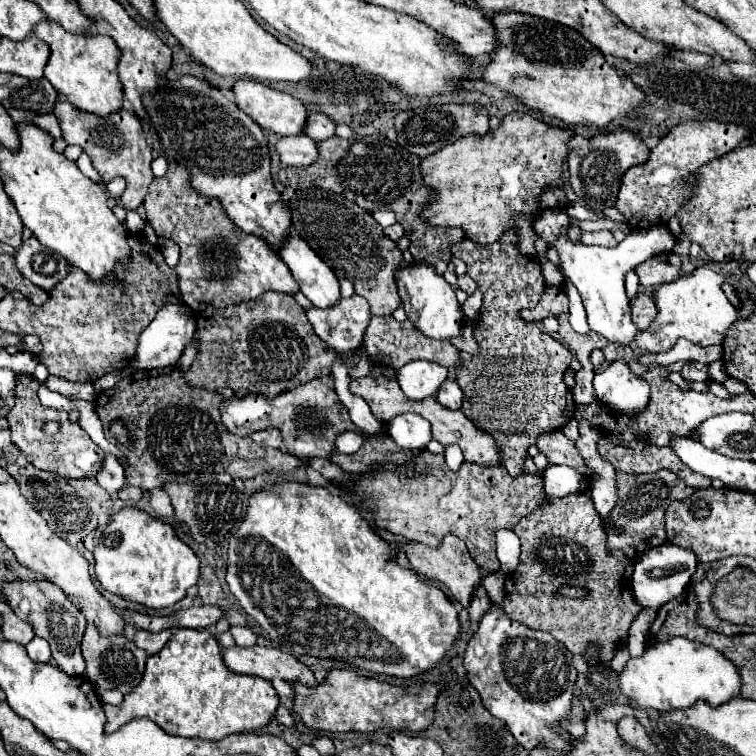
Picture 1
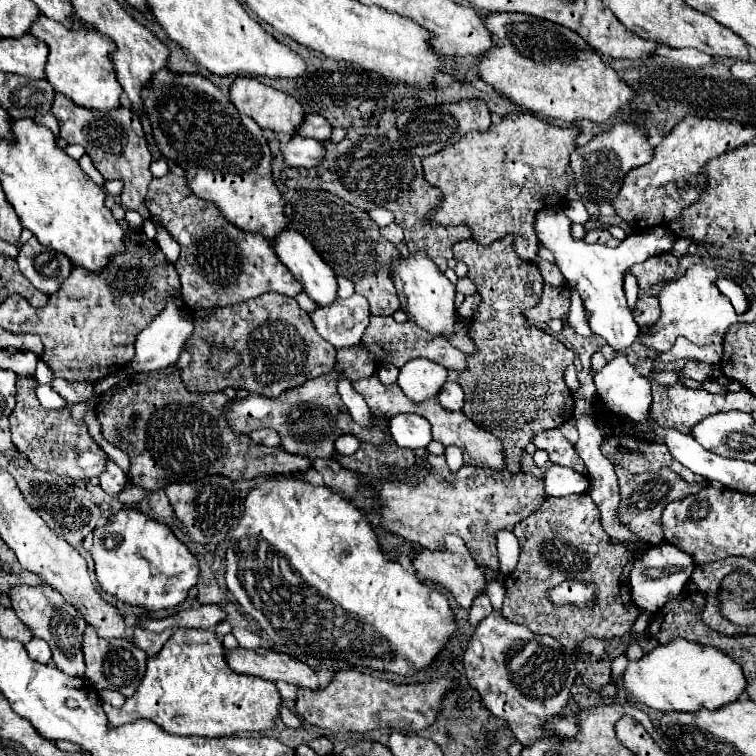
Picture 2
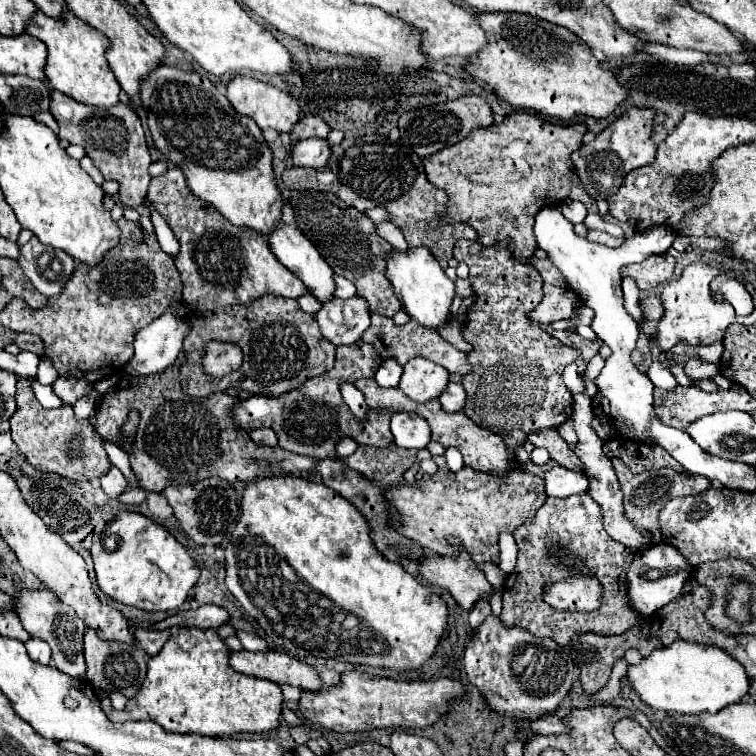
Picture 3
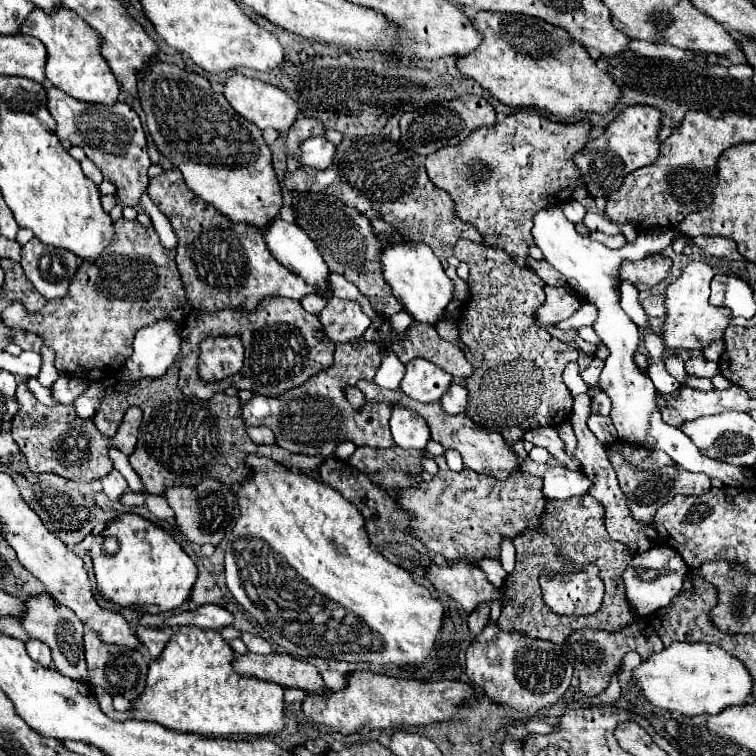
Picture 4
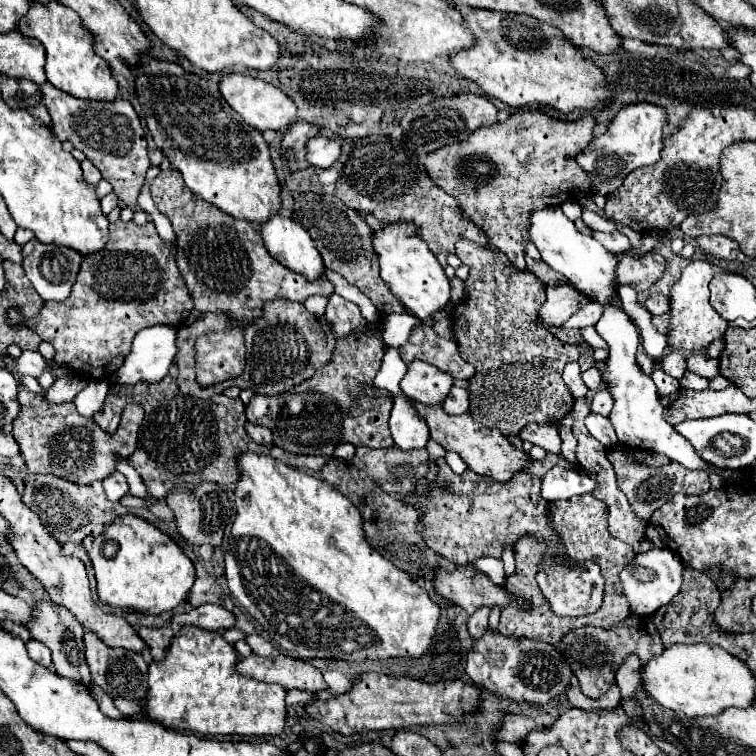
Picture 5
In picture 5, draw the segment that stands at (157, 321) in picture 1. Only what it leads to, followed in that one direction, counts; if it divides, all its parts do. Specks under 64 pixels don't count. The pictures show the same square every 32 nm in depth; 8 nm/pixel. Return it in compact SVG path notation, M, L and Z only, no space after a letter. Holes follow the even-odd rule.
M160 326L144 328L136 334L132 352L126 356L114 380L118 384L160 382L176 356L176 330Z

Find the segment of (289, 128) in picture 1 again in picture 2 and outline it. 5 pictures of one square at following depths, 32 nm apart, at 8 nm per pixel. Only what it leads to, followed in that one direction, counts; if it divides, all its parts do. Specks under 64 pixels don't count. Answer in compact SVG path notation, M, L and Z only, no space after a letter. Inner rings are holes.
M238 76L232 84L230 84L230 100L236 106L236 110L240 114L246 114L250 118L256 120L256 124L264 130L270 128L278 134L296 134L296 126L300 124L300 120L304 118L304 110L300 106L300 102L292 96L288 96L286 92L274 90L272 86L266 86L262 82L258 82L256 78L248 78L248 76Z

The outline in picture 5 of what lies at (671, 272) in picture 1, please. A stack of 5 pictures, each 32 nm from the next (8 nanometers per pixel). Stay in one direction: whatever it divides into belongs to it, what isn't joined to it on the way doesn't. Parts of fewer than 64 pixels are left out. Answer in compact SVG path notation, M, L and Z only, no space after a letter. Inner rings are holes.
M622 254L616 264L616 286L632 286L636 292L648 290L666 270L666 260L660 254L626 256Z

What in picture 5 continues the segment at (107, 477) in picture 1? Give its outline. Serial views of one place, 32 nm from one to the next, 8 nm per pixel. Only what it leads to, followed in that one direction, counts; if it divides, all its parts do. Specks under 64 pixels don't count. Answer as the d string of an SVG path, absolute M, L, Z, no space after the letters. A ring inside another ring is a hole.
M114 472L112 476L104 478L102 484L104 484L108 500L112 500L112 502L120 502L120 498L124 498L128 494L128 482L120 472Z

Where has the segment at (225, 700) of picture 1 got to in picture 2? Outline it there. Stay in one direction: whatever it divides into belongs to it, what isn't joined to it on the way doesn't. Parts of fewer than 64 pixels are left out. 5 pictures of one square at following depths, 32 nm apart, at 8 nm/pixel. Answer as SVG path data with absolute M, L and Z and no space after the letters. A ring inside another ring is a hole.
M178 628L178 630L170 636L170 640L164 644L164 648L162 648L156 656L148 658L146 676L144 676L140 688L136 690L136 694L130 696L130 698L126 700L126 704L124 704L120 710L118 710L118 708L112 708L110 704L104 704L104 712L108 714L108 722L110 722L112 726L122 726L124 722L134 722L134 720L138 720L138 718L144 718L144 720L152 720L152 722L160 724L166 732L172 732L172 734L184 734L184 736L192 736L192 734L196 734L196 736L204 736L204 738L222 738L222 736L238 734L238 732L262 732L262 730L272 728L274 720L278 718L278 710L280 710L280 702L282 702L276 684L274 684L274 682L268 682L268 680L262 680L262 678L256 678L256 676L244 676L244 674L236 674L236 672L232 672L232 670L228 668L228 664L226 664L224 654L226 654L226 650L224 650L224 646L222 646L222 642L220 642L220 638L216 636L214 630Z

